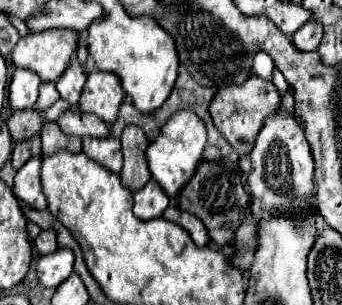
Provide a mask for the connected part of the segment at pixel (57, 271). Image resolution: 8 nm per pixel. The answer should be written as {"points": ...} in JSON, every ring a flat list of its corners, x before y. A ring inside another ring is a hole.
{"points":[[56,249,54,253,48,253,40,257,38,261,38,279,44,287,58,287,68,279,74,265,74,253,70,249]]}

